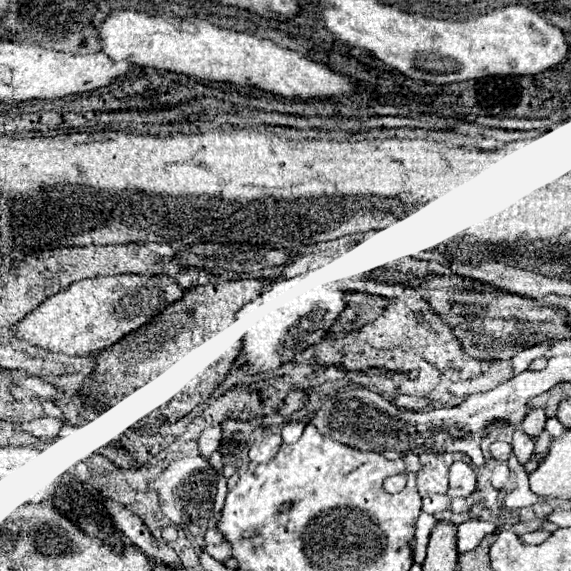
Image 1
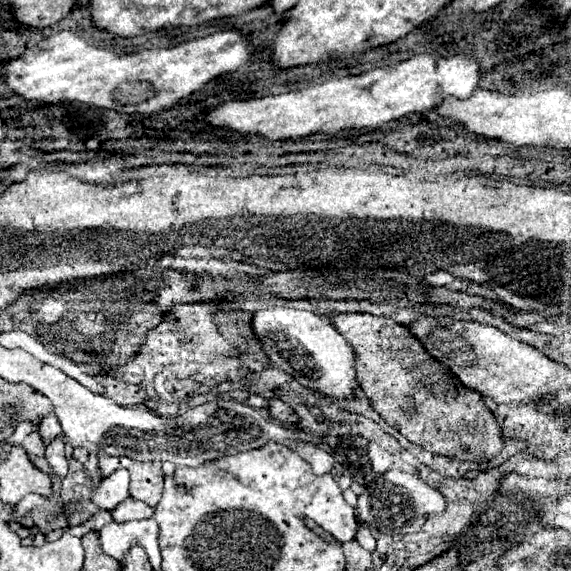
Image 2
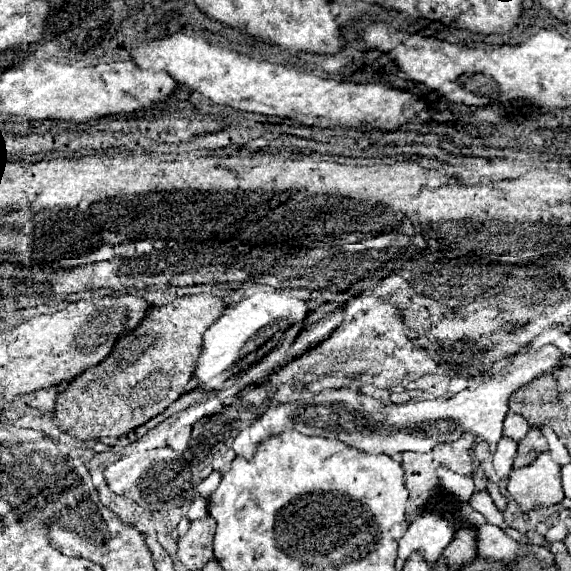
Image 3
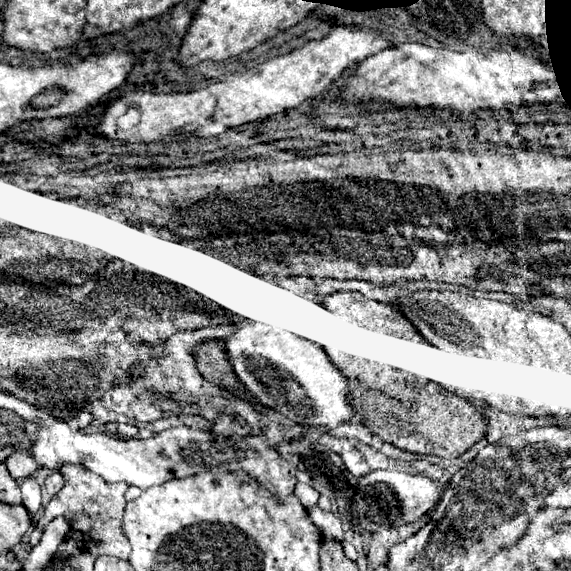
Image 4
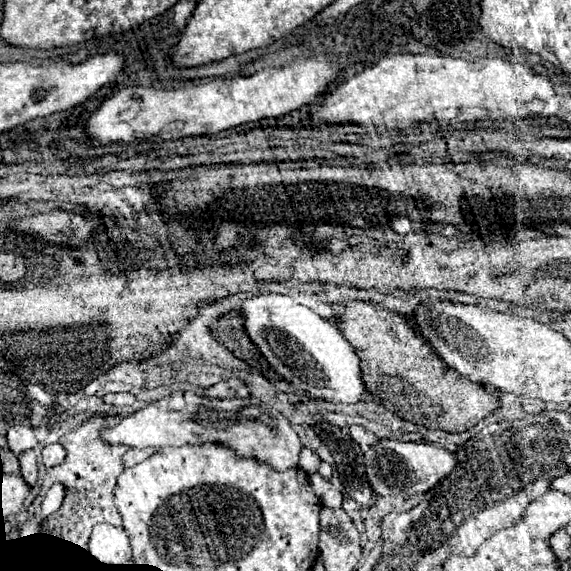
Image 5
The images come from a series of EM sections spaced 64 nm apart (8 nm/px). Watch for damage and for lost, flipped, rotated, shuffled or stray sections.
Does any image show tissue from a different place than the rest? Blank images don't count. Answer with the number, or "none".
none

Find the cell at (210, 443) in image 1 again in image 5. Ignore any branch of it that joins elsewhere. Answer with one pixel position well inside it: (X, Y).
(363, 437)

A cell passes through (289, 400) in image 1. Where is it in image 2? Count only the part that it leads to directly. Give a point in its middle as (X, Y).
(279, 409)

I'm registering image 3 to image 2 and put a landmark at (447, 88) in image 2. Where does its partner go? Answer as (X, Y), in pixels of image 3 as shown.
(155, 59)

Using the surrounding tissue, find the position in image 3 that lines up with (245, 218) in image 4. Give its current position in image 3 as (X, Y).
(301, 221)

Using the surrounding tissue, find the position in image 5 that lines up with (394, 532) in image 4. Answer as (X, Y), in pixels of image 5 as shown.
(394, 499)

